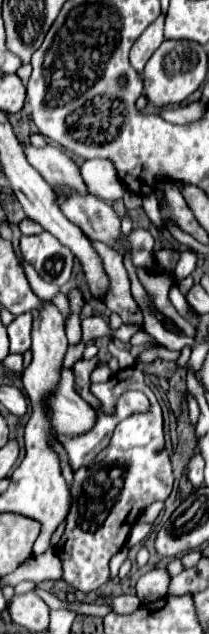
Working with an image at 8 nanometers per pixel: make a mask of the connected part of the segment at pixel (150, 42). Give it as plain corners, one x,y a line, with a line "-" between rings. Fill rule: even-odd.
159,16
145,32
143,36
133,44
131,48
131,66
137,72
143,72
145,62
151,58
151,54
159,48
159,44
163,42
163,16

